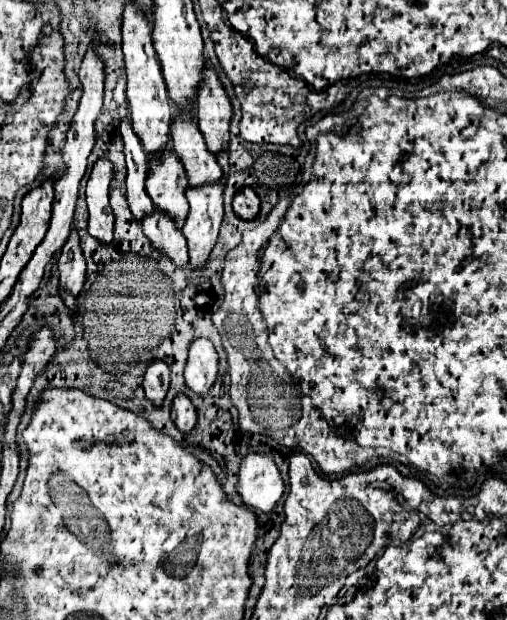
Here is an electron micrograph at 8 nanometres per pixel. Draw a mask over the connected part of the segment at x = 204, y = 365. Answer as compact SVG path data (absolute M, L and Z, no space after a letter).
M197 338L189 346L189 358L185 364L185 384L195 394L207 394L217 378L217 352L209 338Z

